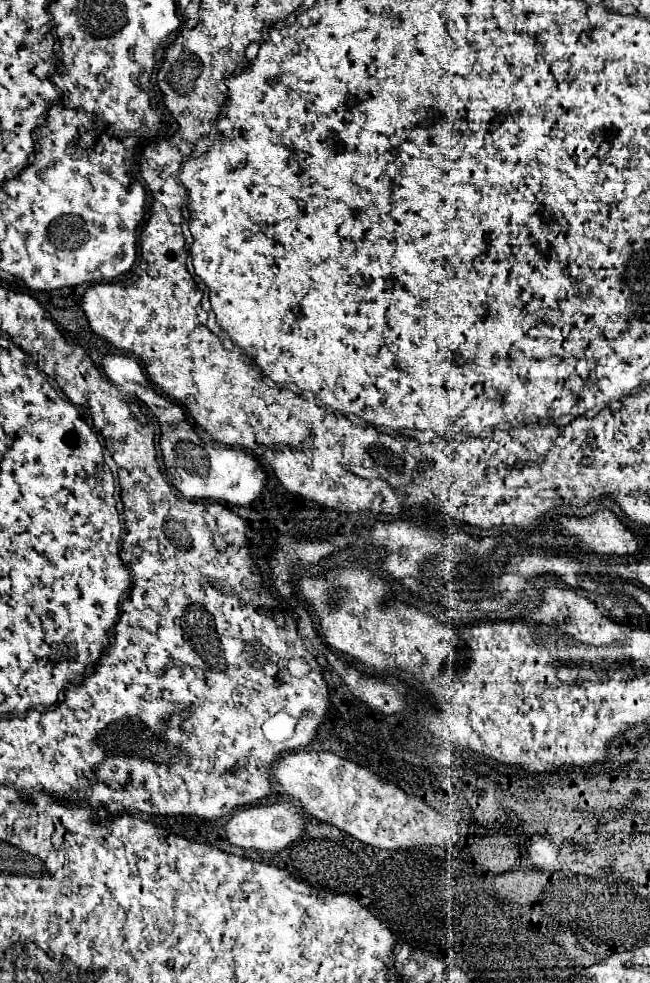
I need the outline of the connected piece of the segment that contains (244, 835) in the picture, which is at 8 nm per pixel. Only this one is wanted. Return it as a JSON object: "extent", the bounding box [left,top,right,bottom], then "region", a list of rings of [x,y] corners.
{"extent":[223,802,303,852],"region":[[[277,802],[277,804],[267,804],[267,806],[249,806],[249,808],[233,814],[223,830],[225,830],[227,840],[233,846],[253,848],[253,850],[263,850],[263,852],[277,852],[277,850],[283,850],[289,842],[299,838],[299,834],[303,830],[303,818],[289,802]]]}

